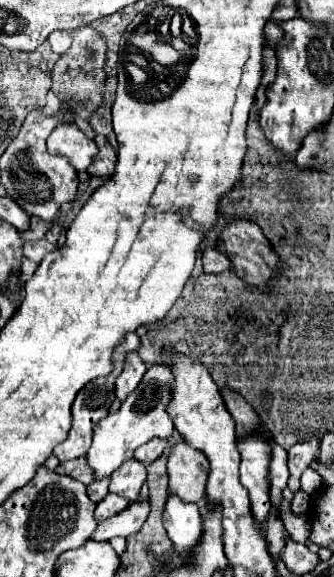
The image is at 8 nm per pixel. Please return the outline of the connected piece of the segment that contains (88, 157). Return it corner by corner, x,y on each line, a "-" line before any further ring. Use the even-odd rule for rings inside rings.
77,124
57,126
47,138
47,150
51,154
65,156
77,172
87,172
87,168
99,154
95,142
85,138
85,134
77,128

